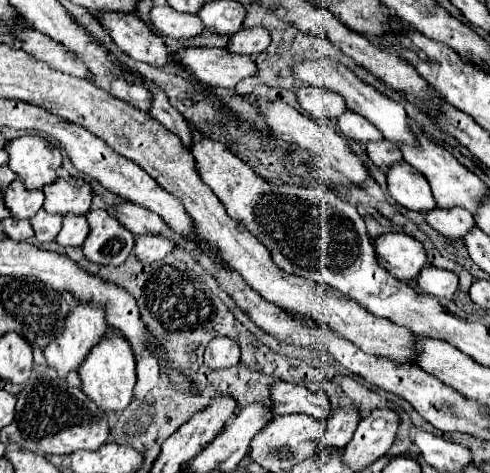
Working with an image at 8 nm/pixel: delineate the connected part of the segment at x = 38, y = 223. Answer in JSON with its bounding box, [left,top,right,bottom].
[30,209,62,243]

